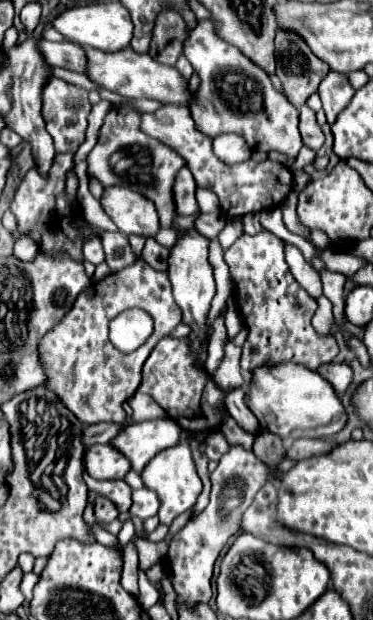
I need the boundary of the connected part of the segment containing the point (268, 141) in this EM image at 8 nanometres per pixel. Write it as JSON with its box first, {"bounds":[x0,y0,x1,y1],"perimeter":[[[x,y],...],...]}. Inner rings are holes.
{"bounds":[185,20,303,158],"perimeter":[[[209,20],[197,22],[195,30],[189,32],[185,44],[185,56],[201,80],[195,92],[195,102],[191,102],[189,106],[195,126],[199,126],[199,130],[211,138],[233,132],[243,136],[253,150],[277,150],[281,154],[287,154],[289,158],[295,158],[303,146],[297,128],[299,112],[283,98],[283,94],[273,88],[269,76],[263,74],[263,70],[255,66],[255,62],[243,56],[241,50],[219,38],[213,22]]]}

